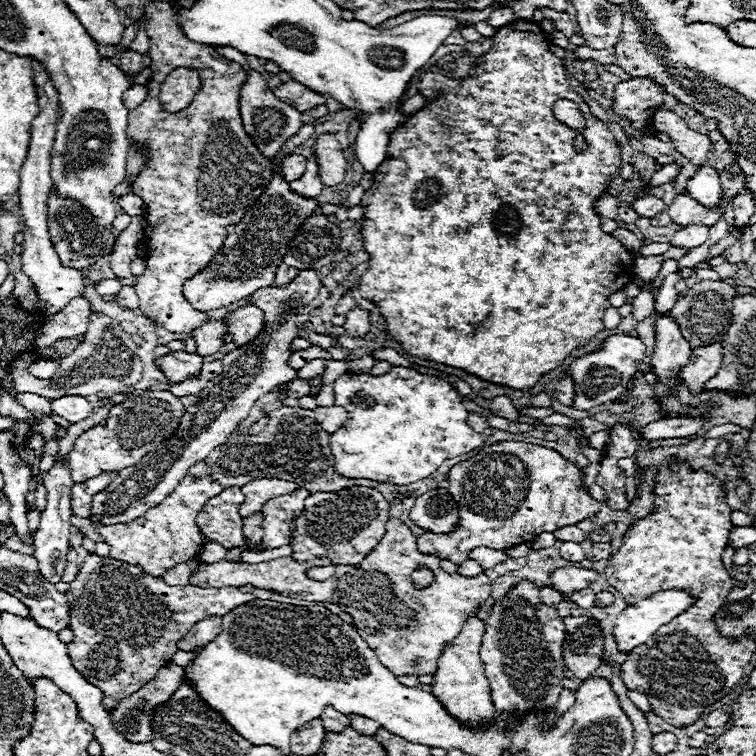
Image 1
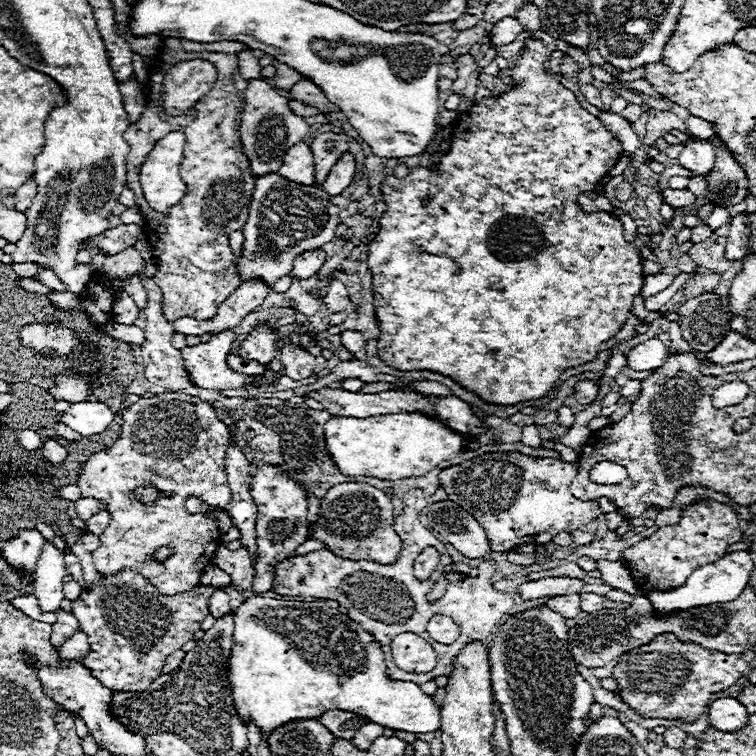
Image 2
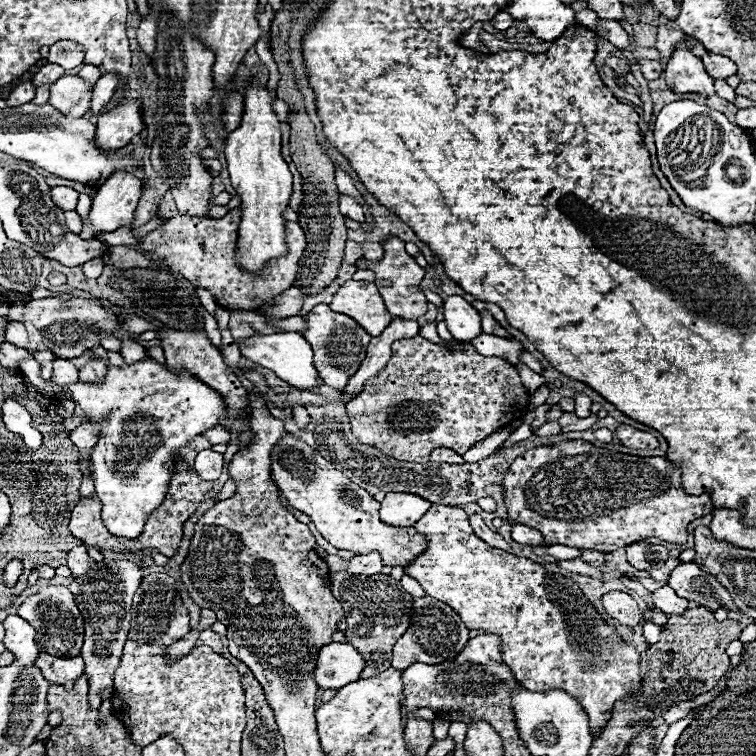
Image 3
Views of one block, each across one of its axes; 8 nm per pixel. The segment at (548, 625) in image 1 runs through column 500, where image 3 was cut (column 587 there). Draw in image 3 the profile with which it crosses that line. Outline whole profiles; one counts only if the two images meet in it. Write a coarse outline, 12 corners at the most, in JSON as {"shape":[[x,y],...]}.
{"shape":[[432,504],[406,566],[524,688],[606,728],[638,650],[576,580],[482,542]]}

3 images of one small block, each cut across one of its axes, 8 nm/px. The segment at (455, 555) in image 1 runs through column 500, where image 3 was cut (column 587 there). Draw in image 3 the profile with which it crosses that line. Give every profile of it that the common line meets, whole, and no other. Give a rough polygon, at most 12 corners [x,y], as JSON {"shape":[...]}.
{"shape":[[562,440],[502,480],[510,526],[614,552],[712,514],[666,458]]}

